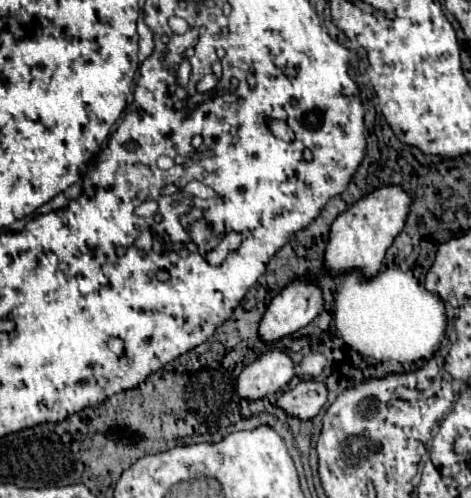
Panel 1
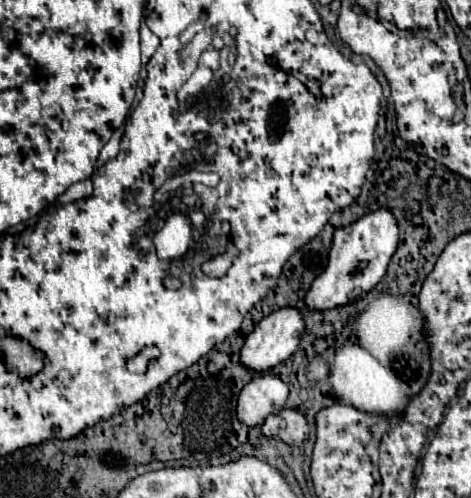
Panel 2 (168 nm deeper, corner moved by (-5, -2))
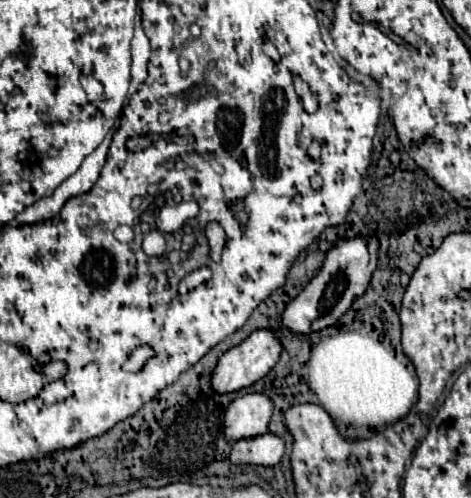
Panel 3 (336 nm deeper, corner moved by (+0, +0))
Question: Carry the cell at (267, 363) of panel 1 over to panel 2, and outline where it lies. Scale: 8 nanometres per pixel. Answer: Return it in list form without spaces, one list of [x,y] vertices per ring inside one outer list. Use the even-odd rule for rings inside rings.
[[[259,375],[237,397],[237,419],[247,427],[259,427],[269,415],[277,415],[289,397],[289,387],[277,375]]]

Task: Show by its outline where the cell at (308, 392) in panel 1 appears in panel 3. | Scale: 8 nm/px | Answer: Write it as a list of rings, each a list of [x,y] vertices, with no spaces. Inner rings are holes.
[[[274,433],[256,435],[252,439],[242,439],[232,445],[232,463],[254,463],[254,465],[276,465],[284,455],[284,437]]]

